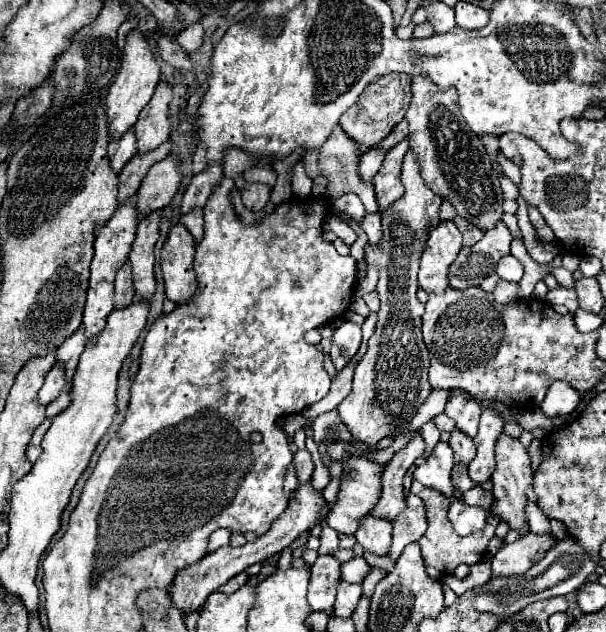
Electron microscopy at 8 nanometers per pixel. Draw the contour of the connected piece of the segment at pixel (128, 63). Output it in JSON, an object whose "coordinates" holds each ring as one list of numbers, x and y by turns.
{"coordinates":[[130,33,128,35,128,43,122,55,122,69,116,75,108,95,106,95,106,117,108,117,108,127,110,127,110,139,114,141,114,137,122,137,122,133,130,131,134,127,134,123,138,121,138,113,146,107,146,103,150,101,156,85,160,81,160,69,156,63,156,57,150,51,148,39,140,33]]}

